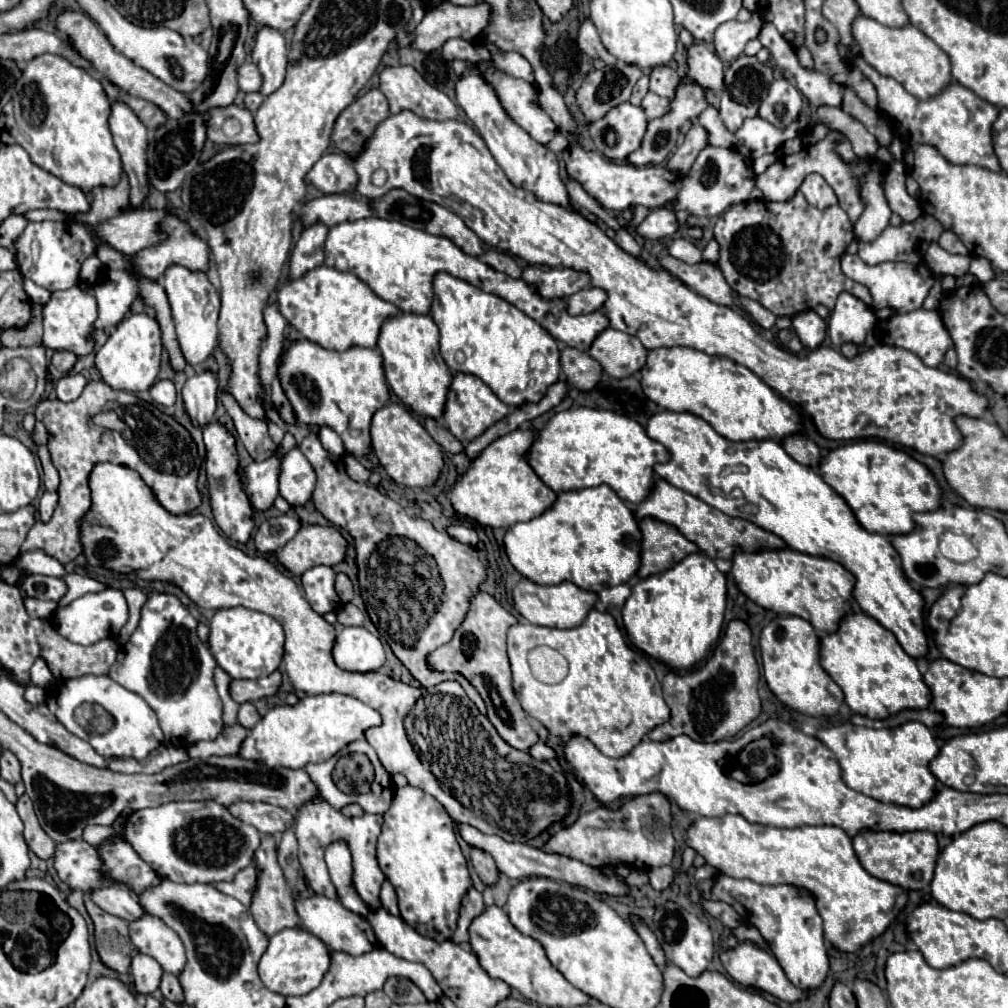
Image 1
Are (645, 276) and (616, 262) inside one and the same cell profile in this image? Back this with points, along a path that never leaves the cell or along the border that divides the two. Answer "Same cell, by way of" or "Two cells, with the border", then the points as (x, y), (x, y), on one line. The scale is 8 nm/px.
Same cell, by way of (638, 268)

